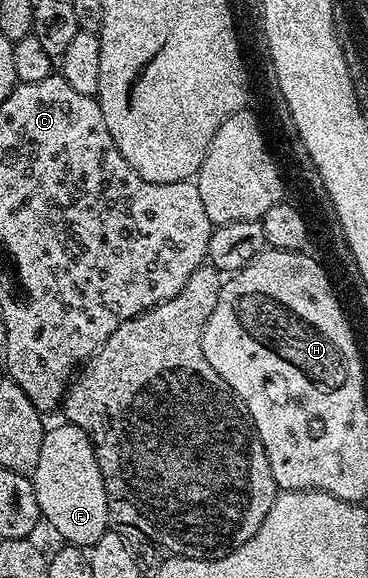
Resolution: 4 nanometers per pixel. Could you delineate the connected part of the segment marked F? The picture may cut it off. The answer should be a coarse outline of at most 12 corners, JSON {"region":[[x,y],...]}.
{"region":[[51,426],[30,476],[61,542],[109,532],[110,494],[84,429]]}

